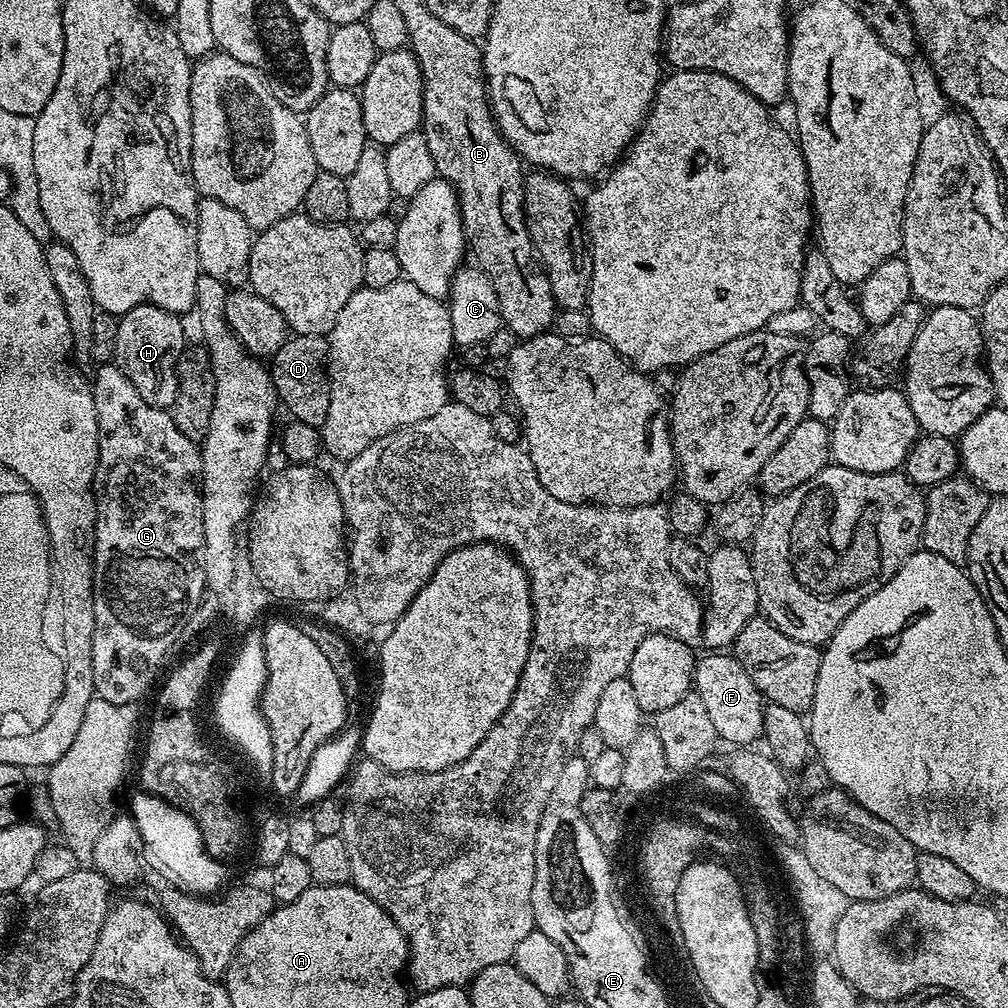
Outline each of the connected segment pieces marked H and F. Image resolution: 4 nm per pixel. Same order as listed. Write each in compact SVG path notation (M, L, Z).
M153 304L134 306L134 310L125 312L119 317L118 338L114 338L114 363L116 367L130 378L134 390L142 394L142 402L155 408L171 409L174 398L178 394L178 374L176 367L180 364L184 352L184 324L179 315L162 310Z
M712 650L704 655L708 656L701 655L696 661L694 691L706 705L717 737L721 741L729 740L732 746L748 746L753 743L751 740L759 741L764 730L762 697L746 674L742 662L724 650Z

